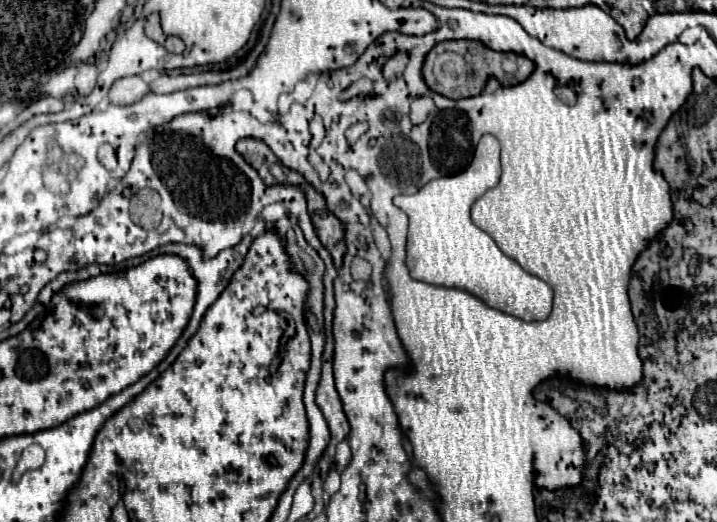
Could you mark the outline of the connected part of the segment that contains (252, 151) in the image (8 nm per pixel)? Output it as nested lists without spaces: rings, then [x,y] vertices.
[[[246,137],[246,139],[240,139],[238,145],[236,145],[238,153],[260,173],[262,181],[266,185],[276,185],[278,181],[272,177],[270,173],[270,167],[278,161],[278,157],[272,153],[272,149],[260,141],[260,139],[252,139],[252,137]]]

